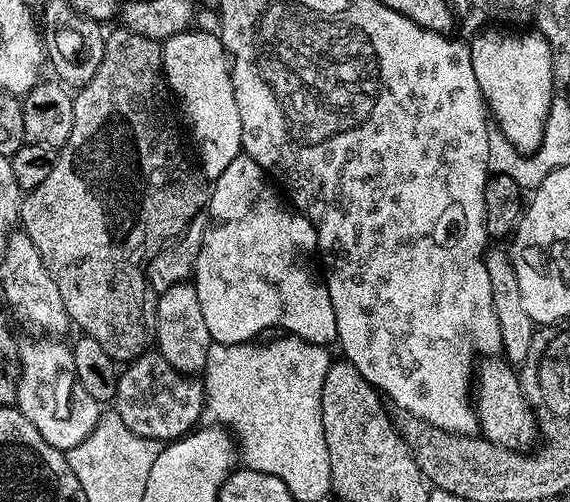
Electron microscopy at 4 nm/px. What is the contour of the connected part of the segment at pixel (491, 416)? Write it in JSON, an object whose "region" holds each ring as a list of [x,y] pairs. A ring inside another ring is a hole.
{"region":[[[498,355],[478,361],[477,371],[473,376],[473,403],[482,435],[494,444],[503,448],[527,450],[534,442],[535,435],[540,435],[536,409],[527,401],[527,395],[521,390],[518,371]]]}

